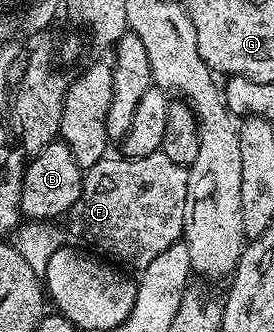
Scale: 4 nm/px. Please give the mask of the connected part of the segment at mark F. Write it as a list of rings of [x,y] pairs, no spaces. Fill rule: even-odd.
[[[162,152],[140,158],[111,157],[104,156],[100,162],[93,164],[93,168],[89,168],[84,173],[83,187],[69,211],[71,230],[84,242],[82,243],[84,247],[124,267],[142,268],[153,260],[157,260],[161,252],[165,252],[183,237],[187,185],[189,184],[188,167],[184,163],[174,162],[169,155]]]

